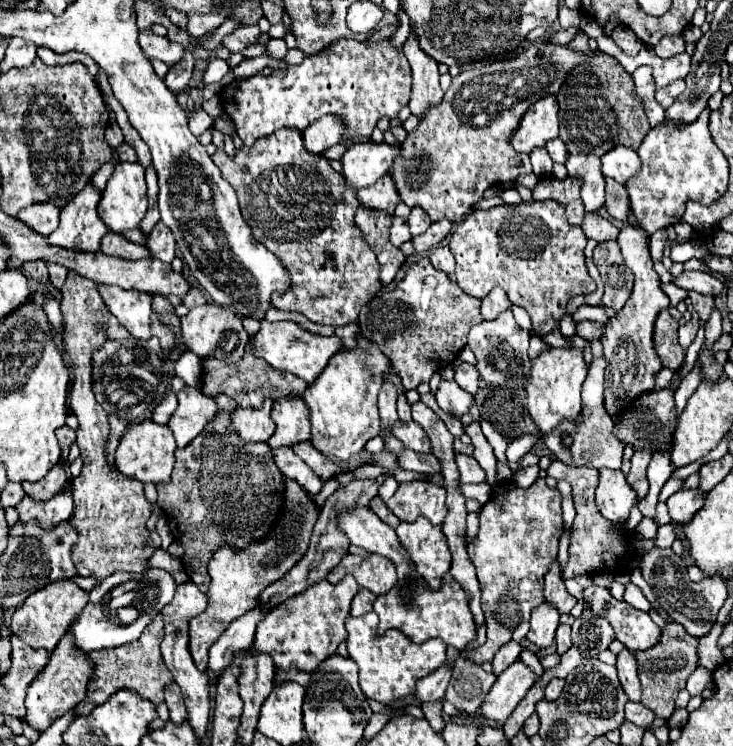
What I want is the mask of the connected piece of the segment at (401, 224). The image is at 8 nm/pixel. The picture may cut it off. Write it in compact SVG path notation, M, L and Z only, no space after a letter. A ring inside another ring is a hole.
M394 216L392 228L390 228L390 242L392 242L394 246L400 246L400 244L404 244L404 242L408 242L408 240L412 240L412 236L410 236L410 230L408 230L406 220Z

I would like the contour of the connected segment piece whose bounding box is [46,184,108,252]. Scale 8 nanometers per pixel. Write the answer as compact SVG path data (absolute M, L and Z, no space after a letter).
M88 184L66 210L60 210L60 224L46 242L78 252L98 252L100 238L108 232L106 224L98 218L98 198L100 192Z

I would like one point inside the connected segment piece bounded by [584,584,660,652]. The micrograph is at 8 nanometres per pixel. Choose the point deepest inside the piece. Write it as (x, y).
(634, 628)

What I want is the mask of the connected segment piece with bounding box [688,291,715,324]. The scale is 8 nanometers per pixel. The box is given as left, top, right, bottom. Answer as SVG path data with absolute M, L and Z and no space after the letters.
M690 291L688 297L691 299L694 308L697 308L697 310L703 310L703 324L706 324L715 307L714 296Z

